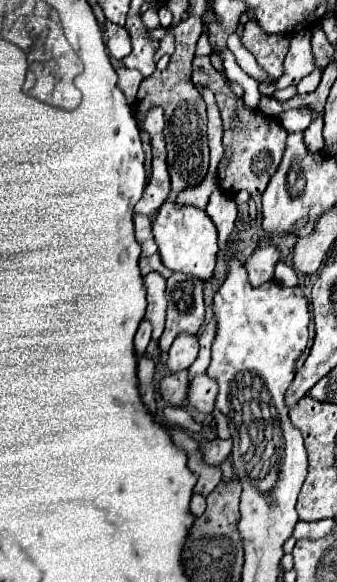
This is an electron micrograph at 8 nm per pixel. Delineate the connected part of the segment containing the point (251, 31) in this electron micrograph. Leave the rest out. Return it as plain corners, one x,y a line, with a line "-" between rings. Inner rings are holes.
254,22
244,24
244,32
240,36
242,46
256,58
258,66
272,78
280,78
282,60
288,52
290,40
284,34
266,34

